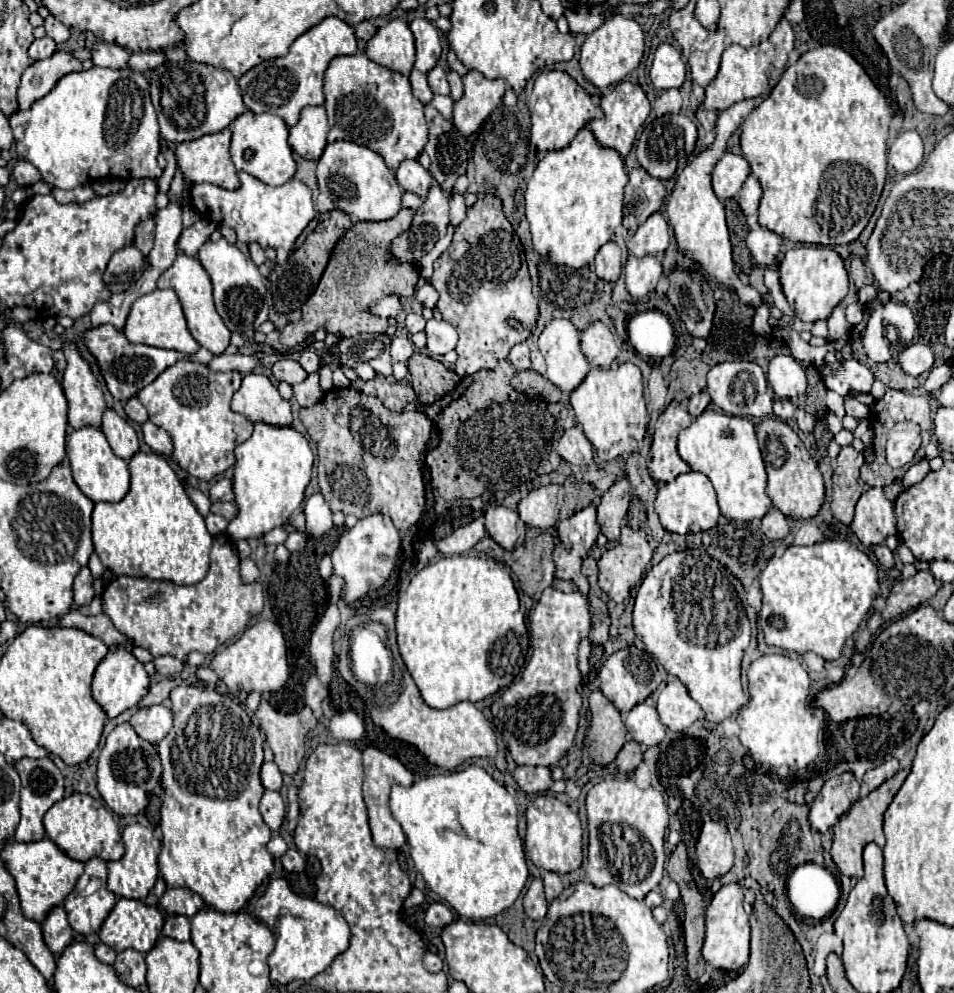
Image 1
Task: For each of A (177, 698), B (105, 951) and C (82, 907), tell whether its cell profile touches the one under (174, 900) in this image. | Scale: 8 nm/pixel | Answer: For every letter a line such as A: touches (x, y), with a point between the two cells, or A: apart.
A: touches (190, 889)
B: apart
C: apart

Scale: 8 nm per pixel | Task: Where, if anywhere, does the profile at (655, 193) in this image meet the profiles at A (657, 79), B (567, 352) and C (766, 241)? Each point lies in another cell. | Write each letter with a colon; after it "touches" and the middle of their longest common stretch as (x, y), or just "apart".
A: apart
B: apart
C: apart

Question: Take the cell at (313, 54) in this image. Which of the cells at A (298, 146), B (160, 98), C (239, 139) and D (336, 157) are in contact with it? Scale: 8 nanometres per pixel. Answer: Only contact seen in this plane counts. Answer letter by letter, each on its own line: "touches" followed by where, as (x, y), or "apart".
A: touches (301, 110)
B: touches (241, 93)
C: touches (269, 113)
D: apart

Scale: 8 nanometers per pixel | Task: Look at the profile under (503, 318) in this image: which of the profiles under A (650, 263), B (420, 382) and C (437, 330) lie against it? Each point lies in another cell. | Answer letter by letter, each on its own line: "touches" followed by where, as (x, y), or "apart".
A: apart
B: touches (457, 373)
C: touches (455, 331)

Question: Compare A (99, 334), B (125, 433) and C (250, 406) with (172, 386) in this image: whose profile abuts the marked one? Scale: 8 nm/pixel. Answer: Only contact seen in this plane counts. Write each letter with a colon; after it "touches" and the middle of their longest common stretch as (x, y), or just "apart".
A: touches (170, 365)
B: apart
C: touches (230, 403)

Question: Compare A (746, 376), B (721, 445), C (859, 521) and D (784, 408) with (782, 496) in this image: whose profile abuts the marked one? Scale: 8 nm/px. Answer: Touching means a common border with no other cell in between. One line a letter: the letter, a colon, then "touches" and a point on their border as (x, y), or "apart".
A: touches (763, 418)
B: touches (764, 464)
C: apart
D: touches (778, 418)

